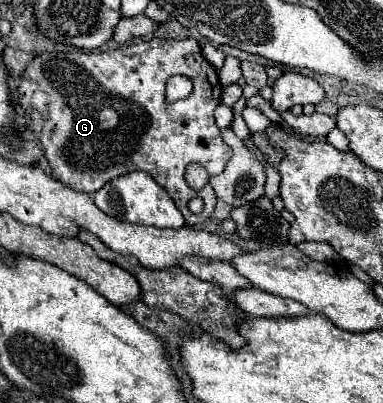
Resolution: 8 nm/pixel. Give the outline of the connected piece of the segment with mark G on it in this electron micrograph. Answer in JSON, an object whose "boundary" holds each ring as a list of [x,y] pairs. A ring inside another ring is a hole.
{"boundary":[[[149,38],[149,40],[143,40],[143,42],[139,42],[139,44],[131,44],[131,46],[123,46],[123,48],[115,48],[115,50],[107,50],[107,52],[83,52],[83,50],[73,50],[73,52],[53,52],[53,56],[51,56],[51,54],[35,56],[35,58],[27,64],[25,72],[21,74],[21,82],[19,82],[19,88],[17,88],[17,106],[23,110],[23,114],[25,114],[25,118],[27,118],[27,130],[41,142],[43,154],[45,154],[45,158],[47,158],[47,162],[49,162],[51,170],[53,170],[53,176],[55,176],[59,182],[63,182],[65,186],[69,186],[69,188],[73,188],[73,190],[77,190],[77,192],[93,194],[93,192],[101,190],[111,178],[117,178],[117,176],[123,176],[123,174],[129,174],[129,172],[135,172],[135,170],[143,170],[143,172],[151,174],[153,180],[157,180],[157,182],[169,192],[169,196],[173,198],[173,202],[177,204],[177,208],[181,210],[181,214],[185,216],[185,224],[187,224],[187,226],[199,226],[201,222],[209,220],[211,214],[213,214],[213,210],[215,210],[217,198],[215,198],[213,186],[211,186],[211,184],[205,184],[205,186],[199,190],[199,196],[205,200],[205,210],[203,210],[199,216],[195,216],[195,214],[187,208],[187,202],[189,202],[191,198],[195,198],[197,192],[195,192],[193,188],[187,186],[187,182],[185,182],[185,168],[187,168],[189,164],[201,164],[201,166],[207,170],[209,176],[217,176],[217,174],[221,174],[221,172],[225,170],[227,162],[229,162],[231,156],[233,156],[233,150],[223,142],[221,132],[217,130],[215,120],[213,120],[213,110],[215,110],[215,106],[217,106],[219,102],[221,102],[221,84],[219,84],[219,76],[217,76],[215,68],[203,58],[201,48],[199,48],[197,40],[193,40],[193,38],[185,38],[185,40]],[[175,74],[183,74],[183,76],[187,76],[187,78],[193,82],[193,94],[191,94],[189,98],[185,98],[185,100],[179,100],[179,102],[169,104],[169,102],[165,100],[165,82],[167,82],[167,78],[171,78],[171,76],[175,76]],[[35,92],[47,92],[47,98],[51,100],[51,104],[47,104],[47,108],[43,108],[43,114],[31,106],[31,96],[33,96]]]}

